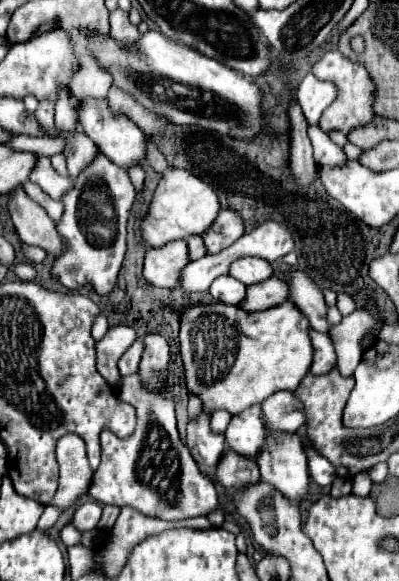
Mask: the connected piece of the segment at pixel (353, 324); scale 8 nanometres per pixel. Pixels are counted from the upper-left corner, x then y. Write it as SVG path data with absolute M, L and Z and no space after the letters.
M358 308L352 314L344 316L340 324L336 324L328 330L328 336L330 336L336 356L338 356L338 370L344 376L352 374L356 370L356 366L360 364L360 360L362 360L360 340L374 326L376 326L374 334L378 334L380 324L376 324L376 320L368 312Z

